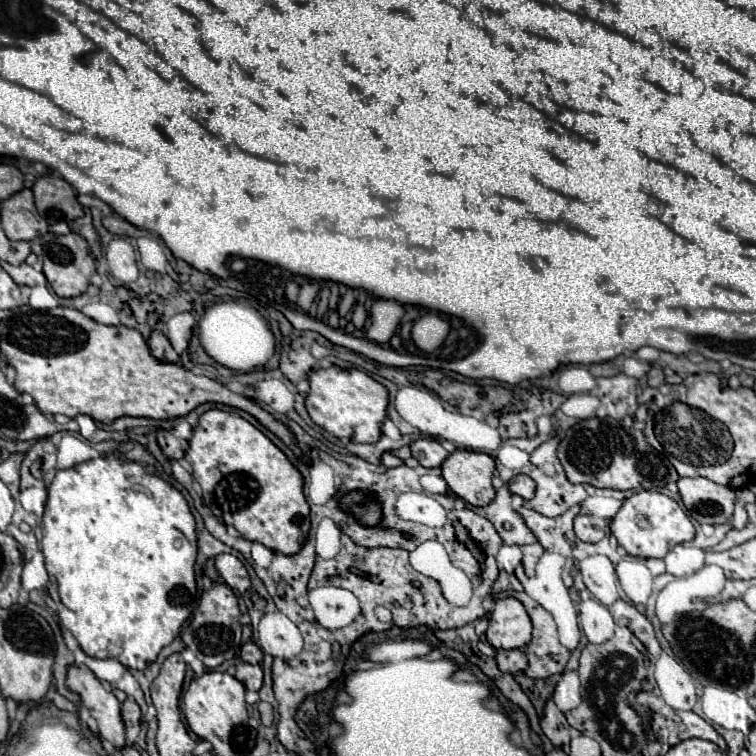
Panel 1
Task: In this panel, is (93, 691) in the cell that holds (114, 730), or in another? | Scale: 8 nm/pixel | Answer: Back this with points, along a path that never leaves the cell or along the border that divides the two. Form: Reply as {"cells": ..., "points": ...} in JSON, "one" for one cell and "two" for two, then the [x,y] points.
{"cells":"one","points":[[104,711]]}

